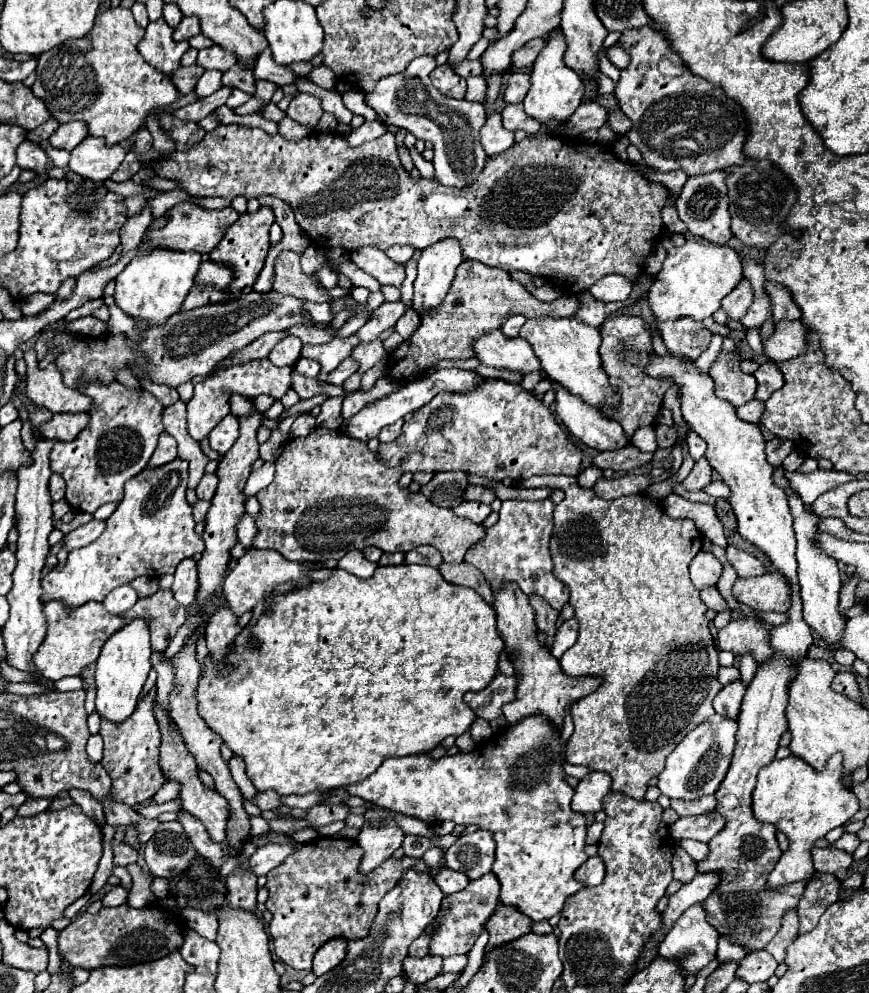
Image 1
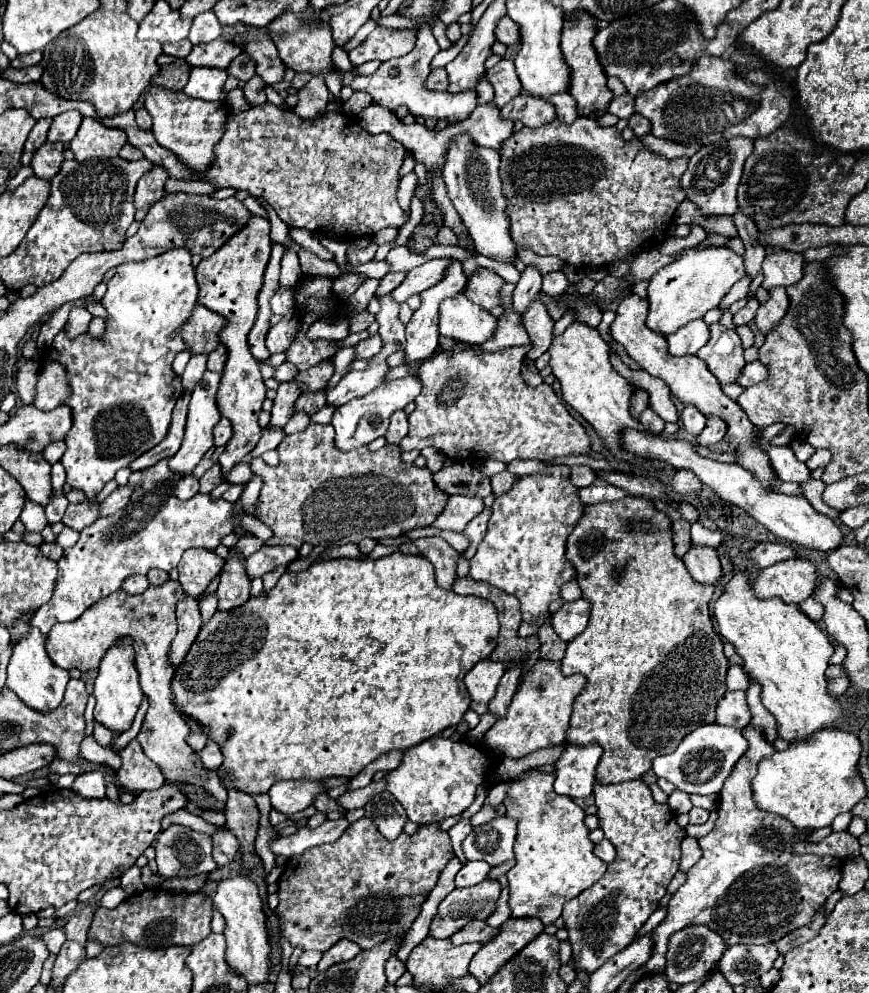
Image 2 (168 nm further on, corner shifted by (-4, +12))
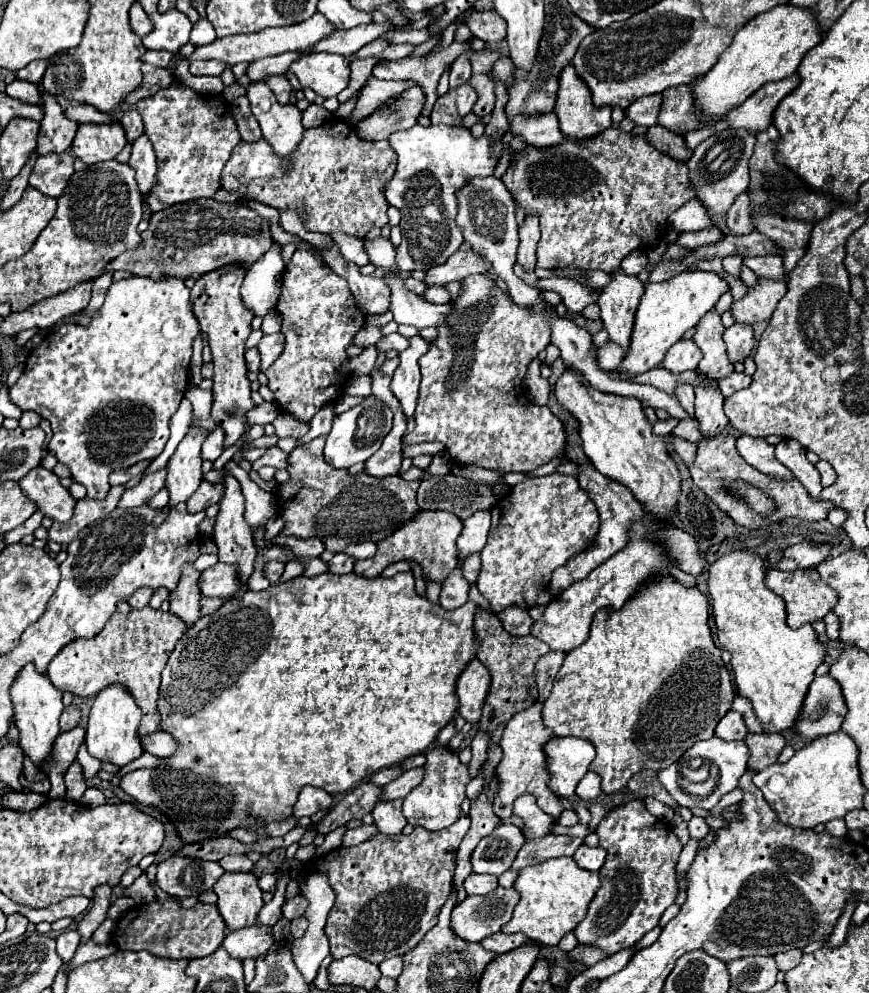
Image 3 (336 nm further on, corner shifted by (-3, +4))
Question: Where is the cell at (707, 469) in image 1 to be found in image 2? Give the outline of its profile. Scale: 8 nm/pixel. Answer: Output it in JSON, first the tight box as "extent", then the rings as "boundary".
{"extent":[696,418,726,446],"boundary":[[[708,418],[706,428],[702,430],[702,434],[696,438],[696,444],[700,446],[712,446],[716,442],[720,442],[726,434],[726,424],[718,418]]]}

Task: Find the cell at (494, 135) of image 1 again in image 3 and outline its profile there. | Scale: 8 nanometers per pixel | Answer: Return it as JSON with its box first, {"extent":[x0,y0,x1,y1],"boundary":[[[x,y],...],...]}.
{"extent":[385,124,497,272],"boundary":[[[415,124],[409,130],[395,132],[389,138],[389,144],[397,152],[397,170],[385,190],[385,198],[391,206],[399,208],[399,212],[401,212],[399,228],[403,234],[403,242],[397,248],[397,266],[399,266],[399,270],[427,272],[433,266],[445,264],[449,260],[449,256],[463,244],[463,230],[455,222],[455,216],[457,216],[455,194],[459,192],[459,188],[463,188],[467,184],[467,180],[485,178],[485,176],[493,174],[493,170],[497,166],[497,160],[491,158],[493,140],[491,138],[487,140],[487,136],[481,136],[475,140],[467,128],[455,128],[455,126],[443,126],[443,124],[441,126]]]}

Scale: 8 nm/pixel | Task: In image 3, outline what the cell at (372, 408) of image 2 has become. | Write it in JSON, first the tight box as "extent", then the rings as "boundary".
{"extent":[323,396,391,468],"boundary":[[[369,396],[359,406],[335,416],[333,428],[331,428],[329,436],[325,438],[325,448],[323,448],[323,456],[325,456],[327,464],[333,468],[349,468],[357,462],[369,460],[371,454],[377,452],[383,438],[389,434],[389,430],[391,430],[389,420],[391,420],[389,406],[383,404],[381,400],[377,400],[375,396]]]}

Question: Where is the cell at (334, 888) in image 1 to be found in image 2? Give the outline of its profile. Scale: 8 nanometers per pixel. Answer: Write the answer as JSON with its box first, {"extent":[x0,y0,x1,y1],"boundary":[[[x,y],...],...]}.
{"extent":[276,818,454,952],"boundary":[[[360,818],[358,822],[350,824],[348,826],[348,832],[344,832],[344,836],[340,836],[340,840],[332,842],[332,844],[322,844],[322,846],[316,846],[316,848],[308,848],[304,854],[300,856],[294,856],[286,862],[286,868],[278,880],[278,898],[280,898],[280,904],[276,908],[276,914],[278,914],[278,922],[280,922],[280,936],[286,938],[290,942],[292,948],[302,948],[302,950],[318,950],[318,952],[326,952],[332,944],[336,944],[338,940],[342,938],[348,938],[352,942],[356,942],[360,948],[372,948],[376,946],[378,942],[386,940],[386,938],[392,938],[392,936],[402,936],[410,930],[412,922],[416,920],[416,914],[420,912],[420,904],[426,900],[426,896],[430,894],[430,890],[436,886],[436,880],[438,880],[438,874],[444,870],[446,862],[454,856],[452,852],[452,846],[450,846],[450,836],[448,832],[440,832],[438,824],[424,824],[420,826],[420,830],[414,834],[414,836],[408,836],[408,834],[400,834],[396,840],[384,840],[376,828],[376,824],[368,818]]]}

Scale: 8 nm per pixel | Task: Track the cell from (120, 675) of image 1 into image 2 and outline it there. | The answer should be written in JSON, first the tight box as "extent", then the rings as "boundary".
{"extent":[94,640,142,732],"boundary":[[[120,640],[120,644],[112,644],[112,648],[104,654],[98,676],[94,682],[94,696],[96,696],[96,708],[94,718],[102,722],[106,728],[114,732],[124,732],[130,728],[138,706],[142,702],[142,690],[138,684],[138,672],[136,662],[132,660],[132,640]]]}

